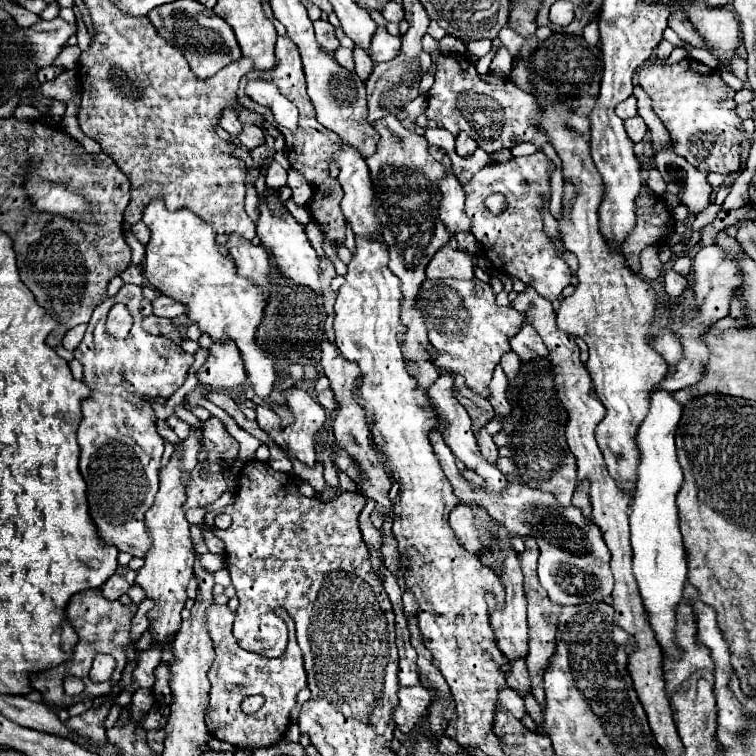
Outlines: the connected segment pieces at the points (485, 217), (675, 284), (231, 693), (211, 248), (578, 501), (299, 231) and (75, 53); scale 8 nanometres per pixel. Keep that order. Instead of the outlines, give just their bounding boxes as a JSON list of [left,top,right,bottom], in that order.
[[463,149,571,301],[665,269,687,297],[207,605,307,749],[143,199,277,401],[573,483,591,519],[257,191,323,295],[57,45,82,69]]

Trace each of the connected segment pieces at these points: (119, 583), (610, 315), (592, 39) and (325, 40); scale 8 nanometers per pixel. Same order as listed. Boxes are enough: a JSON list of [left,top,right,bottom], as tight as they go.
[[101,573,129,599],[539,103,667,493],[583,17,600,45],[315,21,339,53]]

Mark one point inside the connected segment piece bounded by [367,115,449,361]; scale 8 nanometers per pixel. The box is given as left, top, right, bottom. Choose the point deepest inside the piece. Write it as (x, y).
(407, 194)

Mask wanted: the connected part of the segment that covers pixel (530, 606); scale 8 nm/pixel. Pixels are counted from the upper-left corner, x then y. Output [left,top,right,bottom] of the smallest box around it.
[519,537,561,705]

